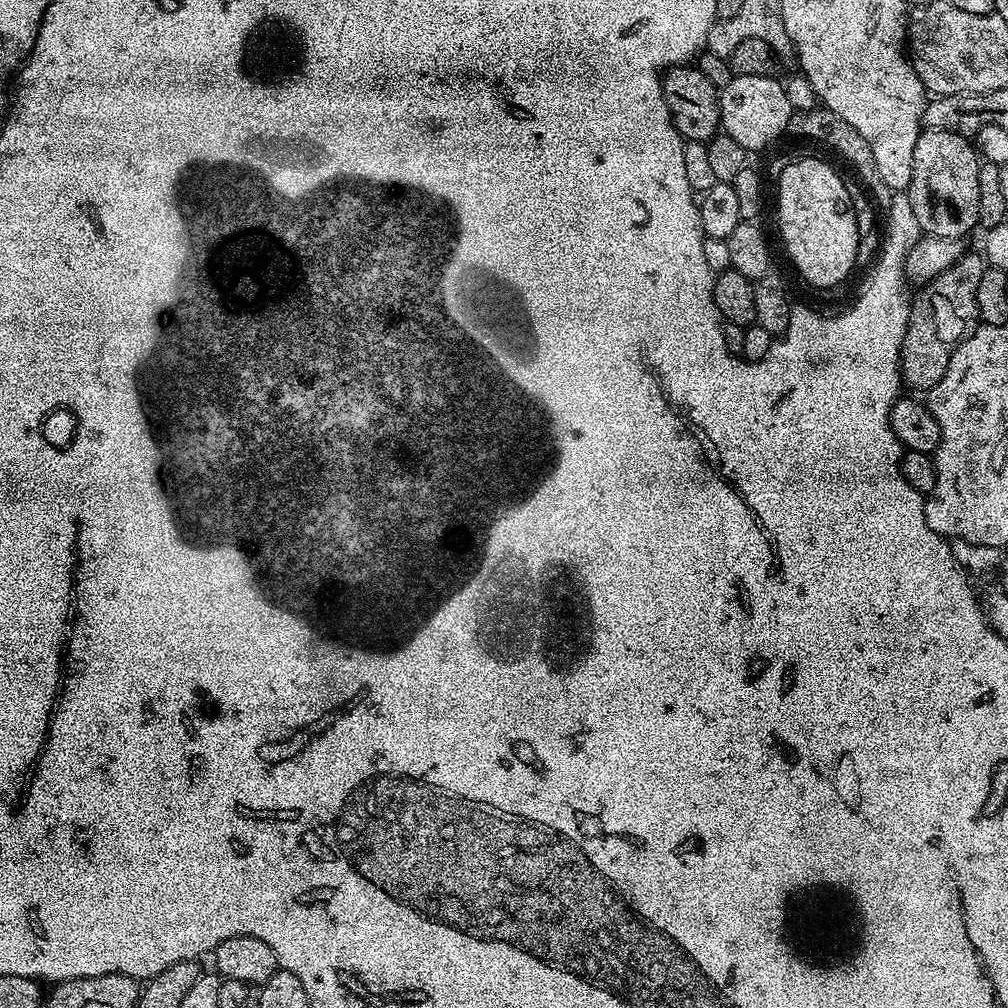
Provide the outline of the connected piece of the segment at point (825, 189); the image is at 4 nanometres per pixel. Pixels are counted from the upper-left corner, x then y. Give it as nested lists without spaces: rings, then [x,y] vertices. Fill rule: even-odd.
[[[804,156],[801,160],[796,160],[793,164],[788,164],[780,172],[780,193],[776,196],[776,220],[780,223],[780,240],[784,243],[784,248],[788,251],[788,256],[792,259],[794,267],[800,271],[800,276],[808,284],[813,284],[816,288],[832,288],[835,284],[840,284],[852,272],[852,267],[857,267],[858,261],[856,255],[860,249],[861,235],[860,225],[858,223],[857,209],[852,209],[852,196],[848,193],[848,188],[844,185],[844,180],[827,164],[824,160],[819,160],[816,156]]]

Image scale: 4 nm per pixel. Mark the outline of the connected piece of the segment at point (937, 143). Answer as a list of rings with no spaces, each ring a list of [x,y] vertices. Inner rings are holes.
[[[924,128],[912,155],[912,177],[906,194],[914,206],[921,233],[960,240],[978,225],[978,170],[982,163],[972,149],[973,141],[950,130]]]

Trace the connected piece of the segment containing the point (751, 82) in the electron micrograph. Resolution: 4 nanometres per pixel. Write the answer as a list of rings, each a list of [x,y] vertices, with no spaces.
[[[733,76],[732,81],[719,89],[720,126],[723,135],[734,138],[738,146],[749,153],[772,144],[787,133],[793,110],[786,102],[786,90],[776,76]]]

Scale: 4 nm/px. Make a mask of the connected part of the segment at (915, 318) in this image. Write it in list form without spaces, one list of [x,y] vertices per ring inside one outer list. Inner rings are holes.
[[[966,252],[954,266],[948,267],[942,274],[928,281],[918,291],[919,294],[911,301],[909,305],[906,334],[903,336],[903,350],[901,359],[904,361],[902,370],[905,383],[916,388],[929,389],[941,380],[945,373],[946,366],[952,357],[954,350],[960,345],[970,333],[976,331],[979,327],[980,319],[977,308],[977,294],[979,279],[982,278],[986,262],[979,254]]]

